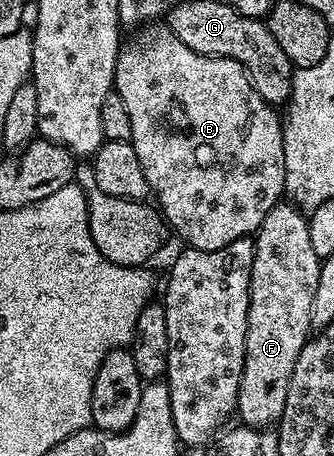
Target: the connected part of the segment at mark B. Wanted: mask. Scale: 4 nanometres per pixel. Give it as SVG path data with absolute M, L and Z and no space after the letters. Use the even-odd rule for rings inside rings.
M147 24L138 31L139 34L131 43L124 45L119 52L115 65L114 93L121 96L125 108L129 111L129 121L133 124L131 143L133 152L137 152L137 160L141 160L141 172L145 172L147 189L157 203L157 209L166 219L166 224L184 238L186 245L192 250L216 250L225 248L233 240L251 236L258 231L259 225L269 216L271 209L284 197L285 191L285 148L283 147L283 123L276 107L271 106L253 88L251 77L243 70L237 60L205 56L201 52L193 52L193 48L185 48L181 40L171 29L163 24Z

